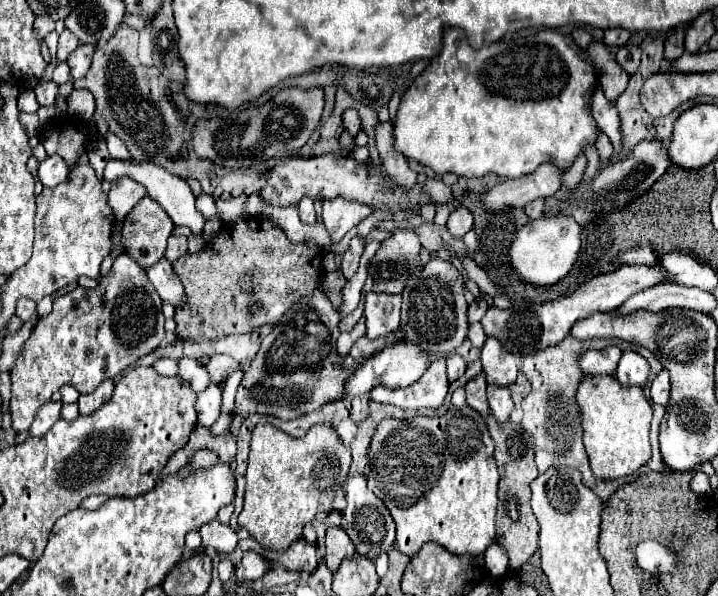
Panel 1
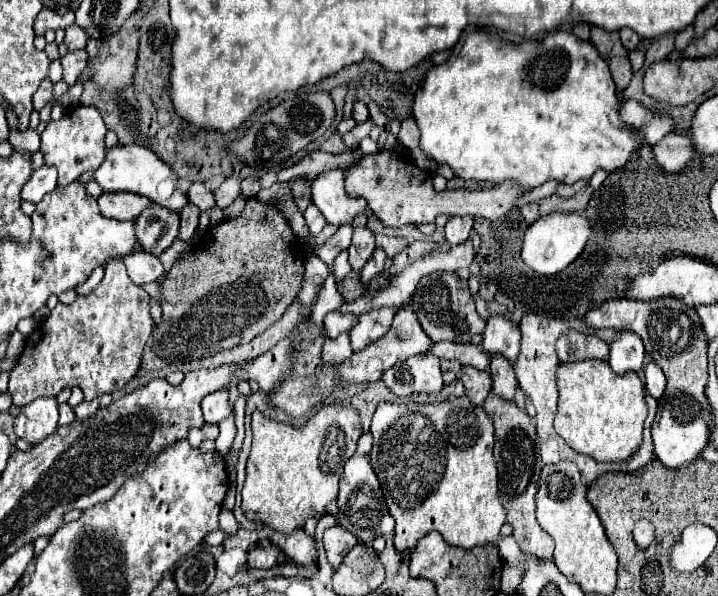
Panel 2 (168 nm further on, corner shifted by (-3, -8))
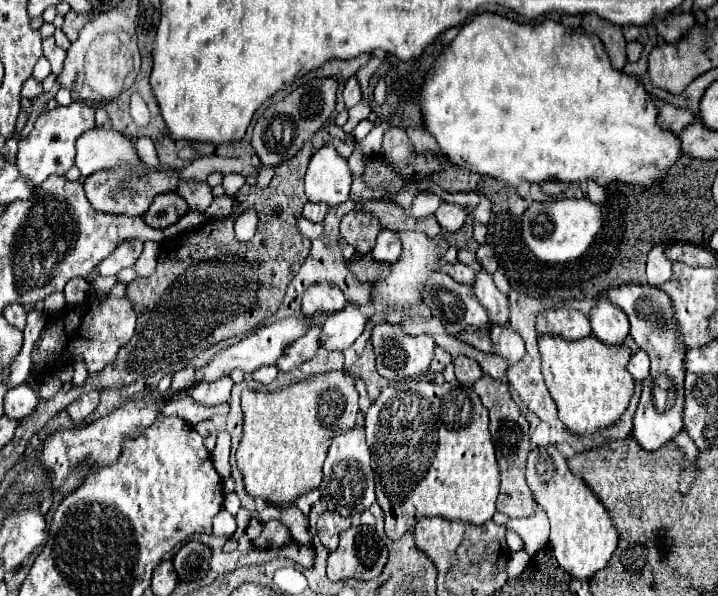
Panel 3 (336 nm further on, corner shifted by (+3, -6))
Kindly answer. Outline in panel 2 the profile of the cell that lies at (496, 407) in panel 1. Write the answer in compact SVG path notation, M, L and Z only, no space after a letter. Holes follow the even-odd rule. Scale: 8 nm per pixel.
M494 354L490 362L490 374L492 374L492 388L494 392L504 398L504 400L514 400L514 390L518 386L516 374L514 374L514 364L502 354Z

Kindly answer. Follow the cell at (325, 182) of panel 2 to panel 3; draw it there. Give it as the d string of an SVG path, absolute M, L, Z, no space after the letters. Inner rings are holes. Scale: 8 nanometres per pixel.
M322 146L308 164L304 188L310 202L324 202L330 208L350 198L352 176L344 158L332 146Z

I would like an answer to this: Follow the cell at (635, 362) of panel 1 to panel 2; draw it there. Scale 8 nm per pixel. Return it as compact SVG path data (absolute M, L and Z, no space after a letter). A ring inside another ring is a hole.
M620 330L618 336L610 344L610 356L608 364L614 372L624 374L628 370L640 370L644 362L644 344L634 332Z

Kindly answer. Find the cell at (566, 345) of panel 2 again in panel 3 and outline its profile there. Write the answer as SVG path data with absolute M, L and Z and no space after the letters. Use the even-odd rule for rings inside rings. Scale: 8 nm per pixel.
M554 308L538 316L538 332L540 336L558 336L566 340L582 340L592 336L592 326L582 312L568 308Z

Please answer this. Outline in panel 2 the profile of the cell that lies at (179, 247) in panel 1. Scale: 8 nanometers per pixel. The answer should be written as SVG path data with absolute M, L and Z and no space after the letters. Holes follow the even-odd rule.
M186 204L186 210L182 210L180 218L182 218L182 224L180 224L178 238L180 240L190 240L194 236L194 232L196 232L196 226L198 226L200 208L194 206L194 204Z

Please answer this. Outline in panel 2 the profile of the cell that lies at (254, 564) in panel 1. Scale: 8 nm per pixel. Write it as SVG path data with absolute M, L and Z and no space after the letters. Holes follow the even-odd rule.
M274 544L256 546L248 552L248 566L250 568L272 568L280 558L280 550Z

